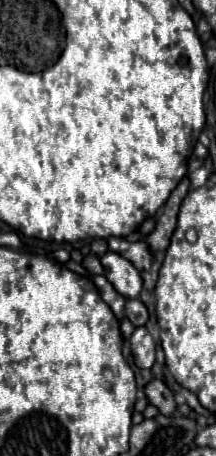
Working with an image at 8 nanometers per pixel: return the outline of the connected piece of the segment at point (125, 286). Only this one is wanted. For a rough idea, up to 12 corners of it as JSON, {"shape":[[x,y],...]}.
{"shape":[[121,254],[101,256],[105,278],[123,298],[137,298],[141,274]]}

